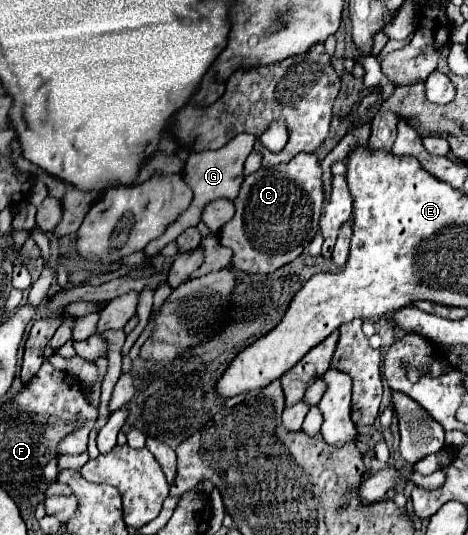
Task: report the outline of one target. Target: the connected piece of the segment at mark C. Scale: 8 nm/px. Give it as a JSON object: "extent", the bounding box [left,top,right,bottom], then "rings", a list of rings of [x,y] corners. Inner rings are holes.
{"extent":[219,153,323,275],"rings":[[[301,153],[289,163],[247,175],[235,199],[237,211],[219,233],[221,245],[233,251],[231,267],[267,275],[297,259],[319,231],[323,203],[321,161],[315,153]]]}

